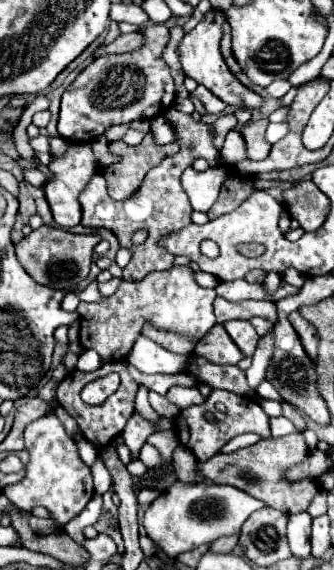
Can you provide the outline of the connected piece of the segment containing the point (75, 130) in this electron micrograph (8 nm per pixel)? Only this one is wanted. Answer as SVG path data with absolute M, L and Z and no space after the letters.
M153 24L145 30L145 44L127 54L109 54L99 70L99 80L83 84L81 88L71 84L63 92L59 114L59 136L71 142L93 142L109 126L125 124L141 118L155 118L163 114L175 102L175 82L169 66L163 60L163 48L169 42L169 30L163 24Z

